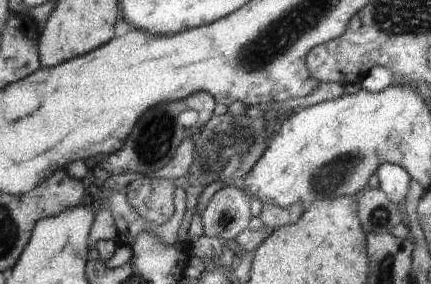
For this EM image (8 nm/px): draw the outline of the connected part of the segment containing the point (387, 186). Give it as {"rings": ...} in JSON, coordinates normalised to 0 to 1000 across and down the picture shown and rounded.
{"rings":[[[886,577],[872,599],[875,623],[879,627],[879,662],[886,676],[919,718],[928,725],[928,739],[940,743],[942,690],[951,676],[951,616],[933,585],[923,577]]]}

